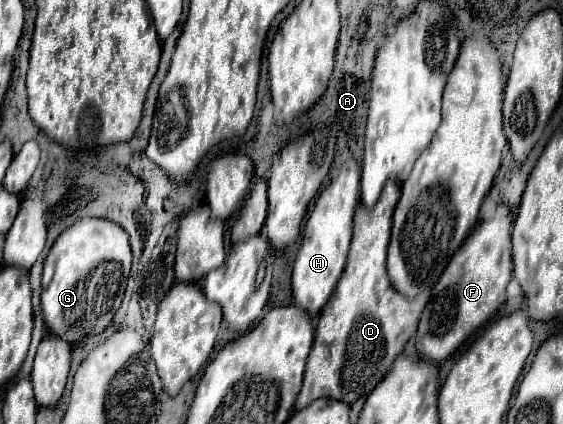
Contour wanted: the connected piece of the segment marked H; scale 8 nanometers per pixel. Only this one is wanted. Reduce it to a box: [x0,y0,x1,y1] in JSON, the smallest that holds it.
[292,160,360,316]

